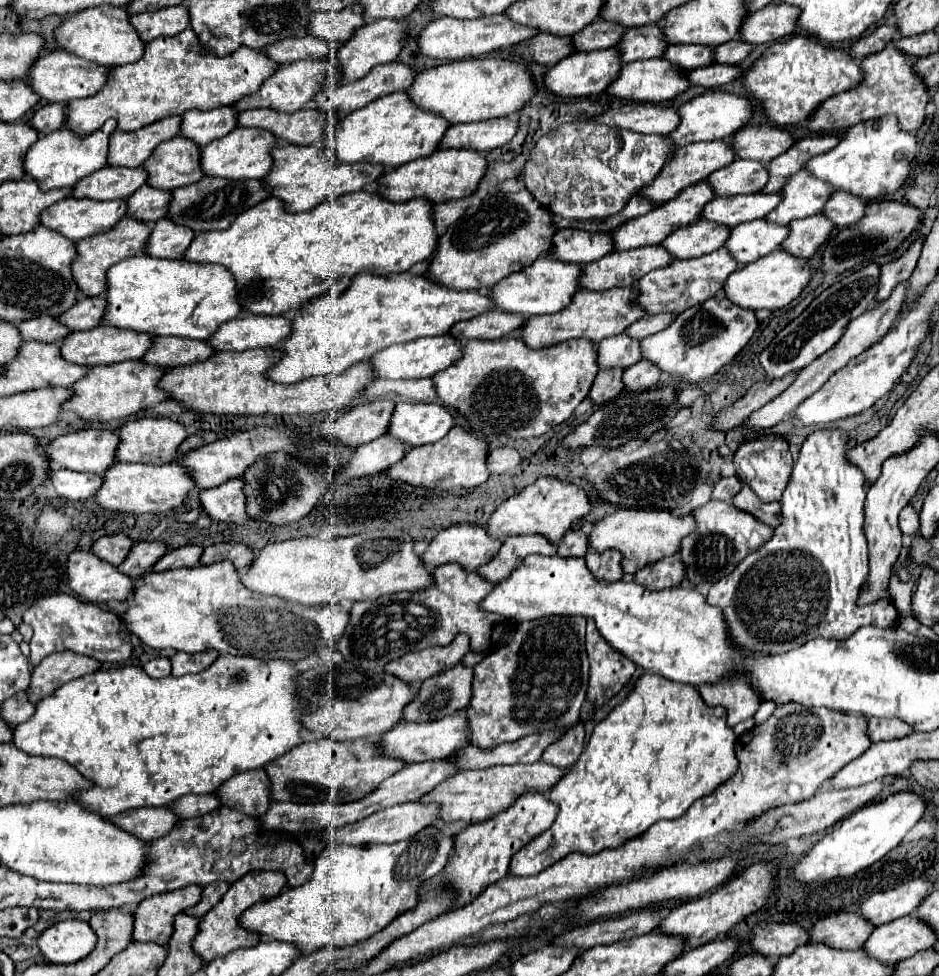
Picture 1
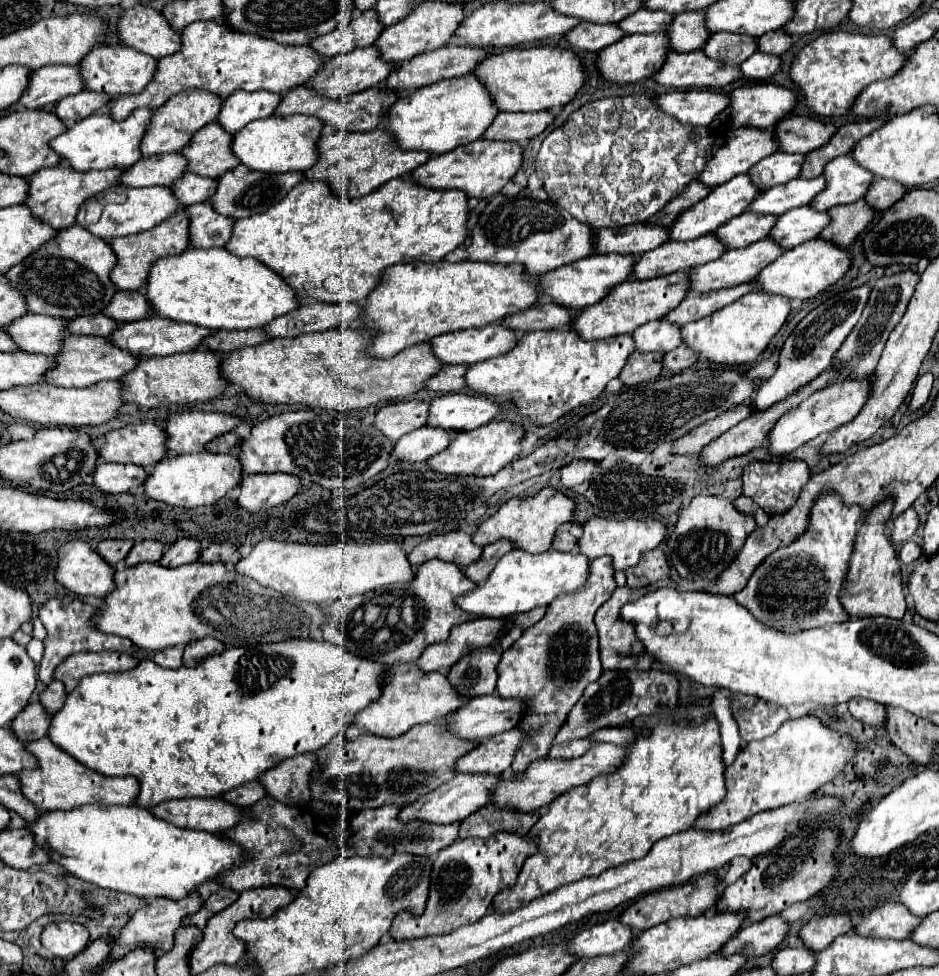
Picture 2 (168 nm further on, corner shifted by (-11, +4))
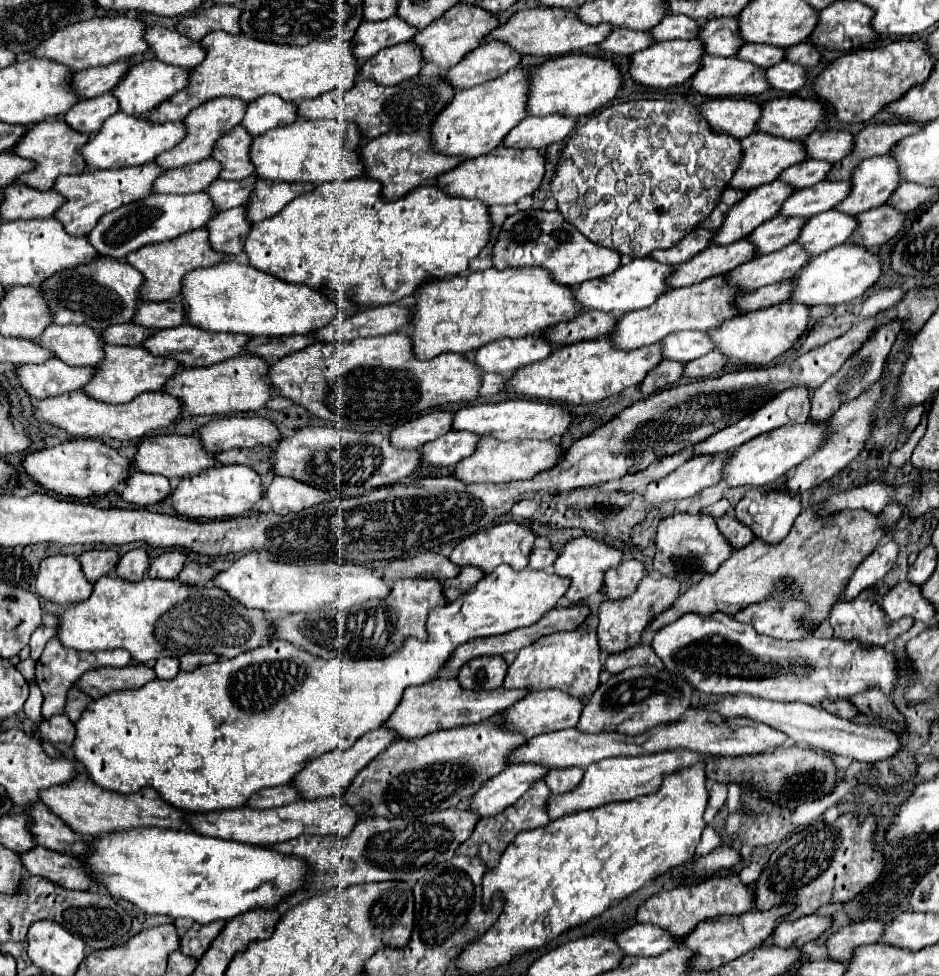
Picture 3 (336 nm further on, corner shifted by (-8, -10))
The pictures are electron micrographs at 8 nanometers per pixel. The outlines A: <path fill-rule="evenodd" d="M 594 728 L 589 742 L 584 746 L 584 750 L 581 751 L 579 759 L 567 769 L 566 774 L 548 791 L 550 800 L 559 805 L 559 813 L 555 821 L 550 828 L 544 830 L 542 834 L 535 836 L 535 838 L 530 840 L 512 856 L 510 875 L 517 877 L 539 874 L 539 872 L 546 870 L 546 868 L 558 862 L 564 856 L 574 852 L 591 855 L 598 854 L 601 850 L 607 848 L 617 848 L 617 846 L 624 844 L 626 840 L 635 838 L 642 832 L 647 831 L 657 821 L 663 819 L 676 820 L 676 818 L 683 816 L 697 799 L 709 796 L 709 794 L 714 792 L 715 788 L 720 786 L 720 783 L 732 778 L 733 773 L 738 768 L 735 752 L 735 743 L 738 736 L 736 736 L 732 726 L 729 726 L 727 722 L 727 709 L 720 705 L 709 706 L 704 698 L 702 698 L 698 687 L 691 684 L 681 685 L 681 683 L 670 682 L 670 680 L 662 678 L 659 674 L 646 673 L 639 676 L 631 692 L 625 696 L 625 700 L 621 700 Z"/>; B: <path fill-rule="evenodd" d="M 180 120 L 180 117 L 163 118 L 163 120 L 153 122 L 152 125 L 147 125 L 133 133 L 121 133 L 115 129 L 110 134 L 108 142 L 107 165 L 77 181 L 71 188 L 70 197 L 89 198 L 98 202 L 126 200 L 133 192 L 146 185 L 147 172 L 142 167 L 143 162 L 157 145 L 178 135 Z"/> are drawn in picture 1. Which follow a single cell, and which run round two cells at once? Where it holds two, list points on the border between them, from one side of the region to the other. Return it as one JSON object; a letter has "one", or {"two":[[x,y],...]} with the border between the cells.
{"A":"one","B":{"two":[[106,165],[124,167],[141,167]]}}

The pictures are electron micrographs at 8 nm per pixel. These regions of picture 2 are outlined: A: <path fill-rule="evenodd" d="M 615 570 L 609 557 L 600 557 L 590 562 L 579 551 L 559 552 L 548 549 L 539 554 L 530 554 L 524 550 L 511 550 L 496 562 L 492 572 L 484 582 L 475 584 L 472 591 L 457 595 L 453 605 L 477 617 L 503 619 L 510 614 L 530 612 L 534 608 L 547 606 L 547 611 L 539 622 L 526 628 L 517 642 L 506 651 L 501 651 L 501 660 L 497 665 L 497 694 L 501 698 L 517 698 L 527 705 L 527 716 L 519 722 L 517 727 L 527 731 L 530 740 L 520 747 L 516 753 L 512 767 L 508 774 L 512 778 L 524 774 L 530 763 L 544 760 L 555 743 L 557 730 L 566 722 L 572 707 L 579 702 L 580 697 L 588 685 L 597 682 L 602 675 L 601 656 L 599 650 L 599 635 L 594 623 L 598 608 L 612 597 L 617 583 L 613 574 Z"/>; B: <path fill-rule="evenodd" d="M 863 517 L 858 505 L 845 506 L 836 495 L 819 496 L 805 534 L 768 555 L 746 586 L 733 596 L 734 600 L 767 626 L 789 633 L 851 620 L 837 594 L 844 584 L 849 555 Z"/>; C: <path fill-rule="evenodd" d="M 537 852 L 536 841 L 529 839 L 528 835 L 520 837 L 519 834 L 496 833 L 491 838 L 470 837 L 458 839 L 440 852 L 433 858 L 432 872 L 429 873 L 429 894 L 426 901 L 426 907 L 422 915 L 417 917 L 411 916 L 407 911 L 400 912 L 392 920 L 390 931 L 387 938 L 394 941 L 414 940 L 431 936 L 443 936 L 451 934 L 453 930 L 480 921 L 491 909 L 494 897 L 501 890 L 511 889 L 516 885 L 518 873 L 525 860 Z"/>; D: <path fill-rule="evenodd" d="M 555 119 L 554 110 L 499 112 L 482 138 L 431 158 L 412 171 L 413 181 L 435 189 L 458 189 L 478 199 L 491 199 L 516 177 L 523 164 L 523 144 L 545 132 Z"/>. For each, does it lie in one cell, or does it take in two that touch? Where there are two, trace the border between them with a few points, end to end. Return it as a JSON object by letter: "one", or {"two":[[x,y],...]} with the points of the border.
{"A":{"two":[[591,562],[584,583],[569,593],[561,593],[548,605]]},"B":"one","C":"one","D":{"two":[[483,137],[517,141],[522,144]]}}

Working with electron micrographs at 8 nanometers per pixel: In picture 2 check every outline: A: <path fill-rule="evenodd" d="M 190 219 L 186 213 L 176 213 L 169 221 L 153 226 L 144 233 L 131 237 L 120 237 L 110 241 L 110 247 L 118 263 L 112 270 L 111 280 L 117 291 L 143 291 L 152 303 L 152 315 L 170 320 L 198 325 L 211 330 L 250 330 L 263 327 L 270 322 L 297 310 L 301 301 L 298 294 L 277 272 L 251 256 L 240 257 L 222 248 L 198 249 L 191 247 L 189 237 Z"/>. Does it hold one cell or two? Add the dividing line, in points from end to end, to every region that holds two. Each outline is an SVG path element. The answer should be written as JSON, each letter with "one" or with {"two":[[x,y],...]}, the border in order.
{"A":{"two":[[191,247],[176,255],[160,257],[149,269],[148,279],[142,290]]}}

